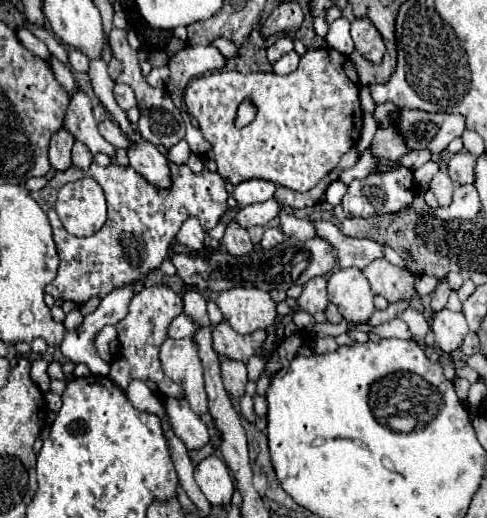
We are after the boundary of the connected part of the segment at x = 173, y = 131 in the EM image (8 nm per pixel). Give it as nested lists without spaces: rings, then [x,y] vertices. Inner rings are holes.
[[[112,30],[112,32],[108,34],[108,40],[110,40],[110,48],[112,48],[114,58],[122,60],[122,66],[124,66],[124,70],[122,70],[122,74],[120,74],[120,78],[118,78],[116,82],[128,84],[128,86],[134,90],[134,94],[136,94],[138,108],[140,108],[140,120],[138,120],[138,132],[140,132],[140,136],[142,136],[144,140],[148,140],[150,144],[154,144],[154,146],[162,144],[162,146],[166,146],[166,148],[172,148],[174,144],[178,144],[178,142],[184,138],[184,120],[182,120],[180,110],[178,110],[178,108],[174,106],[174,102],[170,100],[170,94],[168,94],[168,98],[166,98],[166,92],[164,92],[164,90],[152,88],[152,86],[144,80],[144,76],[142,76],[142,72],[140,72],[140,62],[138,62],[136,50],[132,50],[132,48],[128,46],[127,30]]]

